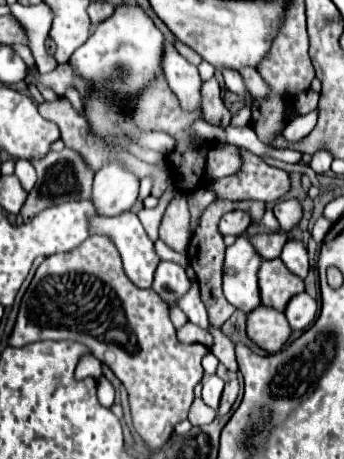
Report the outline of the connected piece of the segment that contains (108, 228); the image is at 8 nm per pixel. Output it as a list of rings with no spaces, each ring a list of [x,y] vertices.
[[[122,212],[114,218],[106,218],[106,216],[96,216],[90,222],[90,234],[106,234],[112,238],[112,242],[116,244],[120,256],[122,256],[122,264],[124,264],[124,272],[126,276],[138,286],[138,288],[150,288],[154,282],[154,273],[160,262],[155,250],[154,242],[148,238],[148,234],[144,232],[138,216],[134,212]]]

